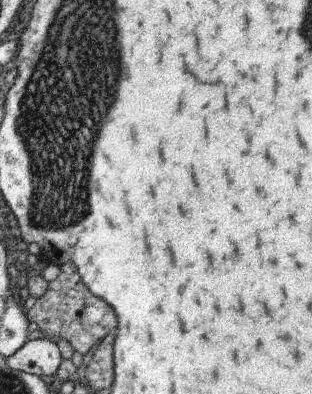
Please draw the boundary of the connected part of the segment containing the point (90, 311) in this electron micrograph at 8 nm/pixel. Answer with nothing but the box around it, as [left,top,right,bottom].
[27,264,118,357]

